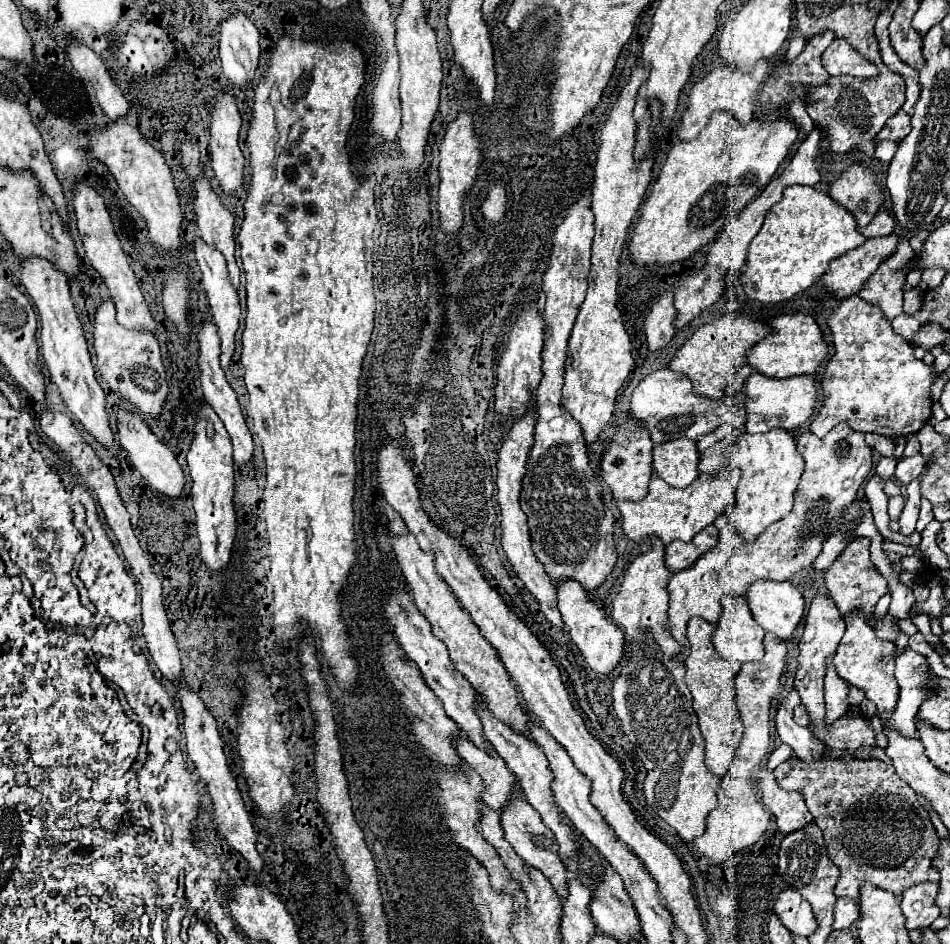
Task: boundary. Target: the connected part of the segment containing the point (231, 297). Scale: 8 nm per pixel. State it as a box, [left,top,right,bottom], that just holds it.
[193,238,239,370]

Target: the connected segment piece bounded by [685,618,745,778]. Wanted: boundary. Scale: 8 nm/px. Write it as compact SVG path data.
M691 618L687 624L687 640L689 640L689 656L685 660L687 674L685 682L693 696L693 710L699 718L699 728L705 738L705 752L707 752L707 766L713 774L723 778L731 766L733 754L743 736L743 722L739 710L735 706L735 676L741 668L739 662L731 662L721 658L711 644L711 634L715 632L715 624L707 624L703 618Z

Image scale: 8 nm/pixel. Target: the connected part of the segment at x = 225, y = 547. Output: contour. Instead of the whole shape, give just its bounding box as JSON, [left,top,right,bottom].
[187,404,237,574]

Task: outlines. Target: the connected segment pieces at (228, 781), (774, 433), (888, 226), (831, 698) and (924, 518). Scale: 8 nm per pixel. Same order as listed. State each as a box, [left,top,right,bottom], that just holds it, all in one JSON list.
[[179,682,263,878],[719,428,803,542],[861,208,895,236],[825,660,849,726],[917,498,933,532]]

